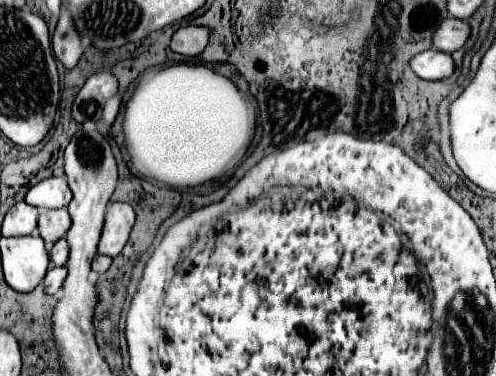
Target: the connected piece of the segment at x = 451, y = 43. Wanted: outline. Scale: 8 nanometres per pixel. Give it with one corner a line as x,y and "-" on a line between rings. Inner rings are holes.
445,18
433,36
433,46
441,52
451,54
467,42
469,34
471,34
471,26
465,20

